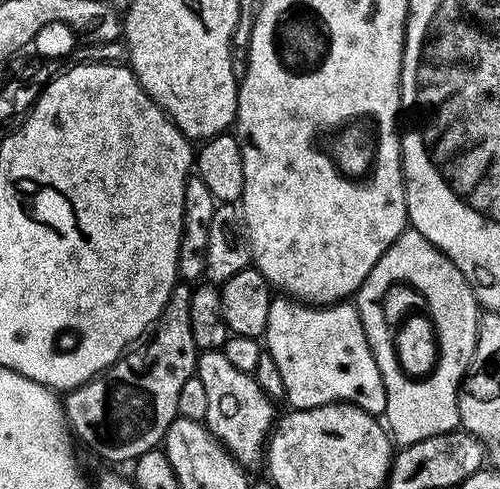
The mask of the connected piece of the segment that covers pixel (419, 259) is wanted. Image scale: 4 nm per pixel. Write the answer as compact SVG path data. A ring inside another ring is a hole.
M406 227L399 235L399 239L395 239L395 243L391 243L391 247L387 247L387 251L383 251L379 263L375 263L375 267L371 267L371 277L363 279L363 283L357 288L355 304L363 319L363 331L367 335L371 351L375 355L379 375L383 379L383 387L385 388L383 421L392 440L398 446L404 447L419 443L423 439L431 439L431 435L454 432L458 426L453 422L453 417L461 417L457 406L457 391L461 388L461 383L464 381L469 367L469 361L473 358L473 352L477 346L477 330L481 327L483 316L474 286L470 285L469 280L459 271L459 267L455 267L455 263L442 249L436 249L419 230ZM379 277L397 277L393 279L417 277L415 288L426 299L433 301L433 313L437 313L437 321L441 321L441 333L445 333L445 357L441 357L441 369L437 369L437 373L433 373L433 381L425 381L425 385L413 385L413 381L405 381L399 363L393 358L393 347L389 345L389 333L386 332L384 325L386 315L383 313L383 306L373 305L369 302L369 293L375 287L374 279L379 279Z

